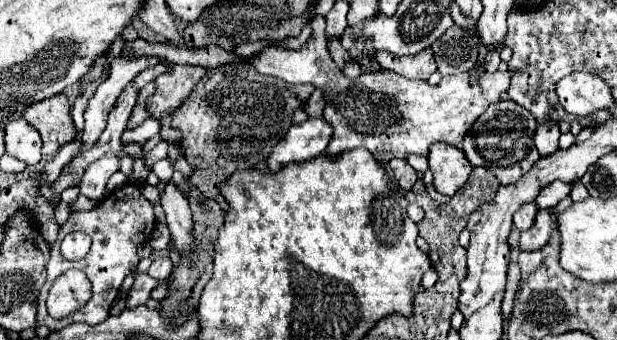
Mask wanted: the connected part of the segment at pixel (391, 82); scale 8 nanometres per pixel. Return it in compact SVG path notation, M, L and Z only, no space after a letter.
M317 16L311 22L312 33L310 39L306 41L306 45L298 51L286 51L282 47L268 47L262 53L256 55L256 59L252 61L252 65L258 69L258 73L262 75L272 75L272 77L280 77L282 81L296 85L296 83L312 83L314 87L322 89L324 93L324 119L332 125L334 129L334 137L330 137L330 145L326 147L326 157L338 157L344 151L356 149L356 147L366 147L372 157L380 163L388 163L394 157L406 159L408 155L426 155L428 147L432 143L450 143L460 147L466 131L470 129L470 125L488 109L490 103L500 99L500 93L506 91L510 87L510 71L496 71L496 73L482 73L478 85L470 85L468 83L468 73L458 73L458 75L448 75L442 77L440 85L432 87L426 81L410 81L394 71L376 71L376 73L366 73L356 77L356 83L352 79L348 79L338 65L332 61L332 55L326 47L326 18L325 16Z

